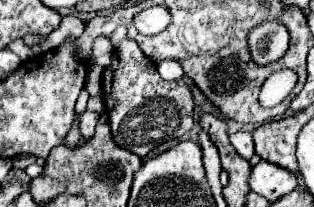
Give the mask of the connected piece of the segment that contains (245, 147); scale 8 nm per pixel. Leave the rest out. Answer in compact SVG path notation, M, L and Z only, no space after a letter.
M244 130L234 132L234 134L230 136L230 142L232 142L232 146L236 148L236 152L238 152L242 158L250 160L250 158L254 156L254 142L252 142L252 134L250 134L250 132L244 132Z

